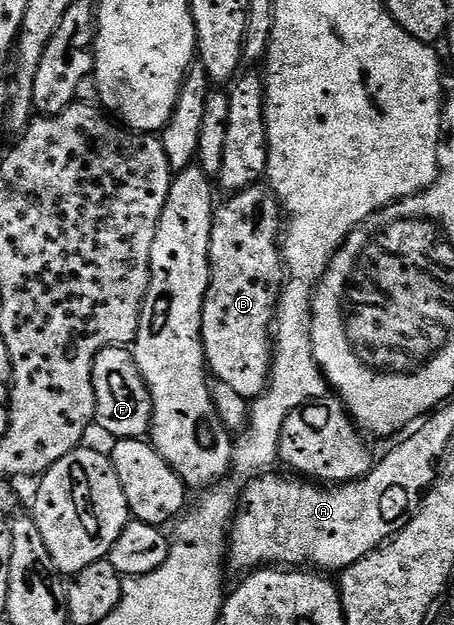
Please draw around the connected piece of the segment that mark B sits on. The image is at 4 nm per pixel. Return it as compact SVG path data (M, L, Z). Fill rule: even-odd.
M268 186L238 191L216 208L209 246L209 292L201 314L207 366L239 397L256 401L269 387L277 305L287 282L283 258L283 206Z

